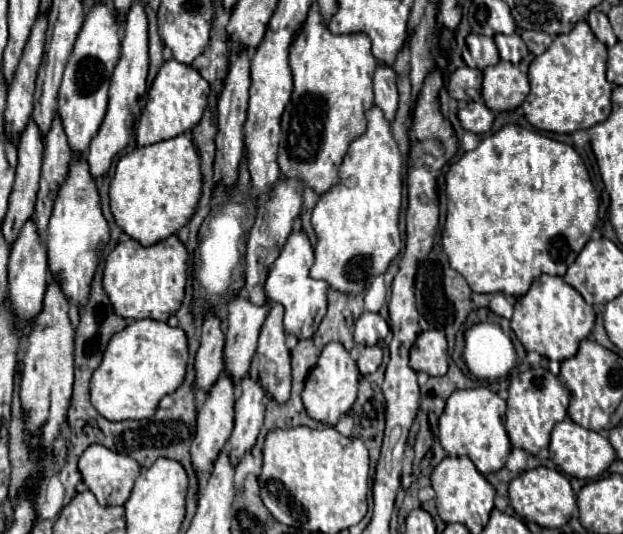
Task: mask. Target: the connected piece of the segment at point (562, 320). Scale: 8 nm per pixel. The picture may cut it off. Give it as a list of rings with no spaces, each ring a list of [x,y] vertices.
[[[541,275],[533,281],[531,289],[517,299],[515,313],[511,317],[511,329],[527,351],[535,351],[549,361],[565,361],[577,353],[583,339],[589,337],[595,325],[595,311],[583,301],[583,297],[567,285],[561,277]]]

